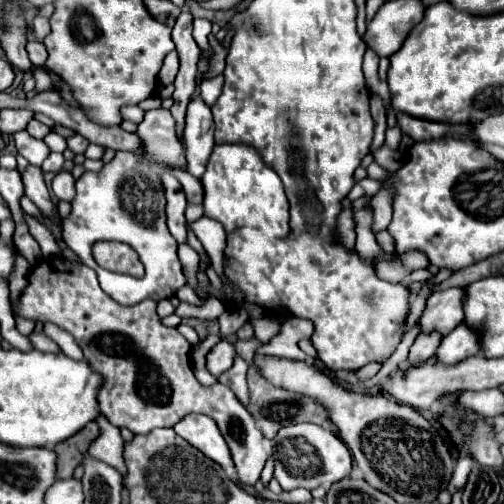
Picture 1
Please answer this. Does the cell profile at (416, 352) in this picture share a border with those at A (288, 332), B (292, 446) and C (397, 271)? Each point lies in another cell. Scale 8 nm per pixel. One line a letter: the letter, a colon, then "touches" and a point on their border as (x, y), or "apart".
A: apart
B: apart
C: apart

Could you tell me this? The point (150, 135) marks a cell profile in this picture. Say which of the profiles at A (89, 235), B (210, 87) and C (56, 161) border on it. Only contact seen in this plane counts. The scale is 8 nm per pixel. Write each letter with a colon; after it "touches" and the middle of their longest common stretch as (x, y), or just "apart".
A: touches (148, 164)
B: apart
C: apart

